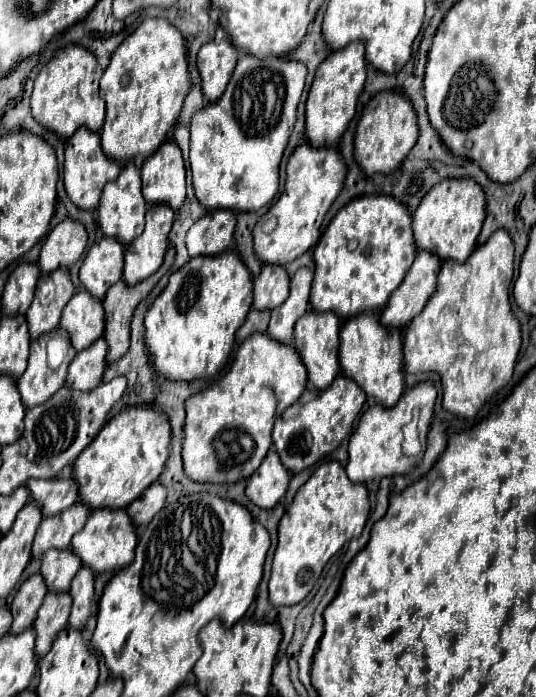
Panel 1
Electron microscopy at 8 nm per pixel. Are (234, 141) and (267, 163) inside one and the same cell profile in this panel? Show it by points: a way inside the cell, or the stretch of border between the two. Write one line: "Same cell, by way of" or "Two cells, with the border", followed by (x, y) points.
Same cell, by way of (249, 153)

